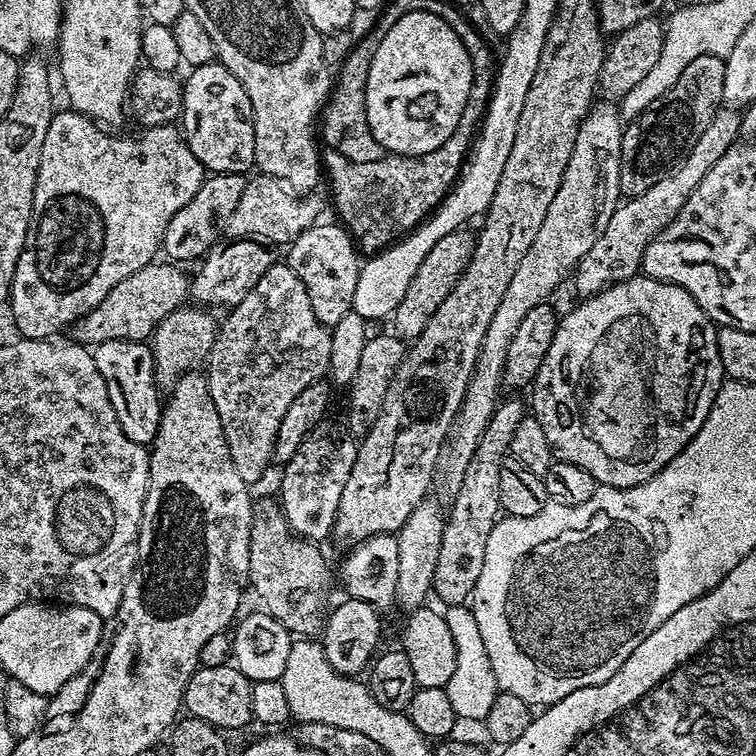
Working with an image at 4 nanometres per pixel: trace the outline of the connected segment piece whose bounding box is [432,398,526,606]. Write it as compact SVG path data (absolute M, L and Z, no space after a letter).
M501 399L496 405L490 422L486 422L486 430L482 430L482 438L478 438L478 446L470 462L466 465L466 474L462 477L462 486L446 512L444 533L442 534L442 550L438 550L438 564L434 566L432 592L441 600L441 605L464 604L469 599L478 582L478 574L482 574L482 562L486 562L486 538L490 538L490 530L496 525L502 509L498 498L498 485L502 475L502 462L512 451L514 430L518 422L526 415L526 404L520 400Z

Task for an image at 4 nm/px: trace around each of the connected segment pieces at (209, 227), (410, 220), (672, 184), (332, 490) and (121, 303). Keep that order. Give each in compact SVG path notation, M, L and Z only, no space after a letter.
M218 172L209 175L204 185L170 218L170 226L164 231L162 252L169 261L184 262L180 260L199 261L207 256L208 251L225 235L230 214L238 207L238 198L242 198L242 190L246 190L248 180L238 172Z
M472 84L470 98L466 98L466 106L462 106L462 118L458 118L454 134L450 134L438 150L421 156L381 158L369 164L340 162L337 168L329 172L327 169L326 184L328 180L332 187L332 204L340 215L339 223L347 228L361 253L383 252L432 215L460 179L481 123L476 117L476 87Z
M736 110L716 112L714 118L710 118L710 126L702 130L698 142L694 142L694 150L690 150L688 156L672 171L658 178L658 182L654 182L650 190L646 190L640 196L625 199L620 207L614 210L614 214L610 214L606 230L602 230L598 242L594 242L590 250L586 250L586 254L574 269L577 297L597 296L602 290L623 280L629 280L641 271L646 246L650 246L652 239L675 218L678 210L686 206L686 198L690 198L690 194L698 190L698 182L702 182L702 178L710 174L714 162L718 162L718 158L722 158L722 154L730 150L734 138L738 138L740 117L741 113Z
M325 420L307 435L290 462L283 465L278 503L287 524L301 539L321 542L331 535L336 520L339 499L350 473L354 470L359 443L349 430L331 420Z
M160 263L147 264L142 266L142 270L130 274L130 278L122 278L122 282L118 282L118 286L114 286L114 290L110 290L110 294L106 294L106 298L102 298L102 302L98 302L98 306L94 306L94 310L90 310L72 325L70 329L71 339L75 343L85 346L95 346L102 342L114 342L115 340L147 341L155 332L156 327L172 312L177 312L190 296L189 273L184 273L180 269L183 267L177 266L175 263Z

